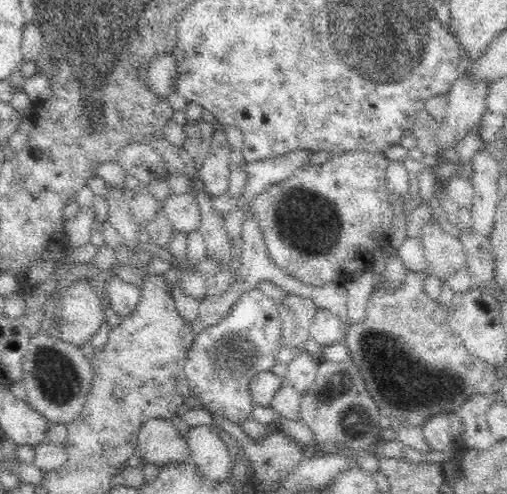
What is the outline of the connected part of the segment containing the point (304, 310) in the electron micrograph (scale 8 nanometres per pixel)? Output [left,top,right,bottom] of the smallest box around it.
[278,295,318,347]

